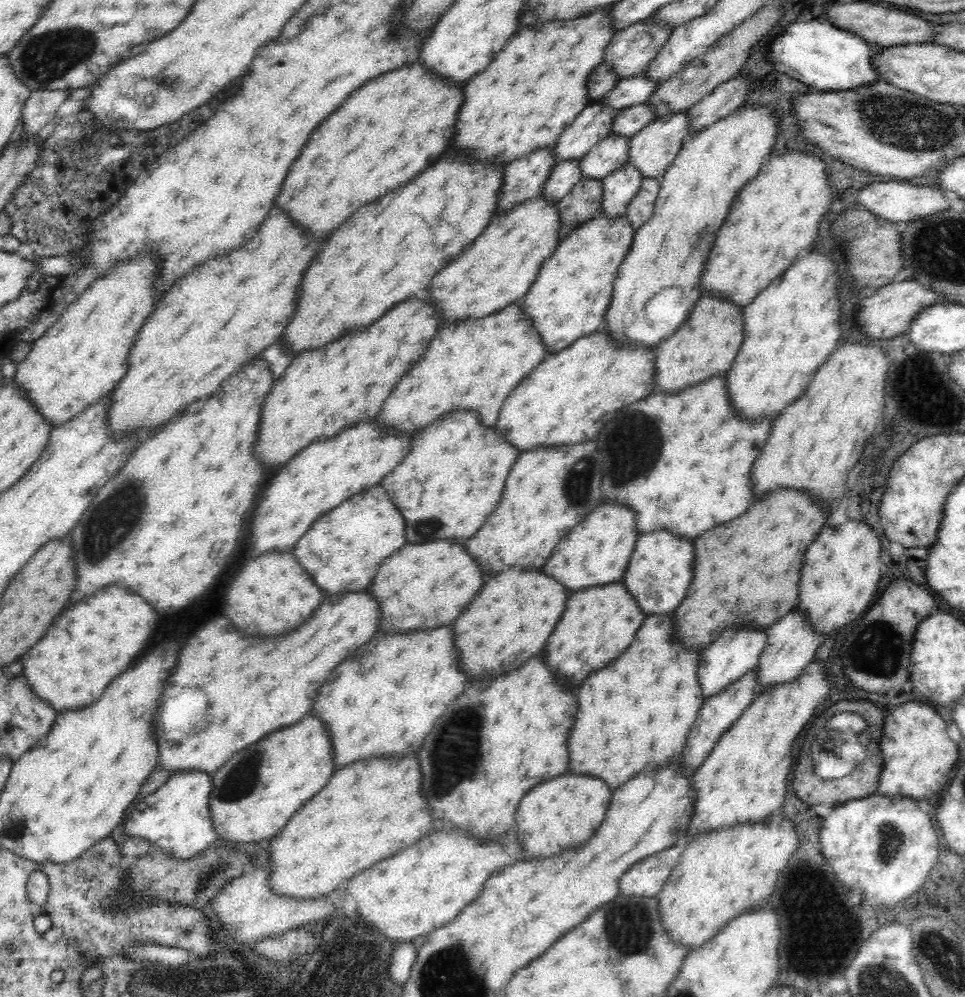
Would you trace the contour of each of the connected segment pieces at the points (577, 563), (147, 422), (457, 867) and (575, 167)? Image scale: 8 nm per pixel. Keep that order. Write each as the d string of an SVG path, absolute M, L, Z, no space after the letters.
M602 502L600 507L590 512L584 522L572 527L572 532L564 536L564 540L560 540L552 556L546 560L542 572L572 592L616 582L626 572L629 556L638 537L632 510L624 505Z
M272 208L266 220L260 224L256 236L245 242L242 248L226 258L212 258L196 272L180 278L136 332L136 338L128 350L128 371L110 392L106 412L108 437L123 439L126 435L134 435L138 442L142 442L151 436L152 428L172 420L188 404L216 394L224 378L238 372L242 364L250 363L258 352L274 344L292 318L292 312L296 312L294 300L298 296L304 268L308 268L318 250L318 240L304 236L304 232L296 228L296 224L292 224L284 212Z
M516 824L511 830L512 832L507 832L508 836L500 838L498 842L482 840L478 842L470 836L464 836L464 833L446 834L446 832L430 831L420 841L416 841L392 858L381 860L371 868L352 876L343 886L344 895L352 897L356 902L358 916L386 938L400 942L400 940L414 940L416 936L423 937L428 932L451 923L460 911L476 900L484 881L488 880L489 876L521 859L521 842L517 838Z
M572 160L572 162L558 163L554 168L551 168L550 176L544 184L540 197L548 203L556 204L567 194L570 194L580 179L582 179L580 161Z

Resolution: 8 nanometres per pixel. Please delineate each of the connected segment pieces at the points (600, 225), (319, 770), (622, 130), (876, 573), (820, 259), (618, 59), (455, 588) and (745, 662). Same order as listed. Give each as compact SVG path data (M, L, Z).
M599 213L576 230L569 232L568 236L558 243L554 252L541 264L536 280L528 288L526 296L523 296L519 304L521 304L522 314L530 319L532 329L544 343L548 356L554 356L554 353L563 351L579 338L588 336L602 327L604 312L612 298L612 282L616 278L616 270L624 260L624 256L628 254L633 236L634 231L630 228L630 223L625 216L610 219Z
M309 713L296 724L278 729L237 752L212 777L208 819L218 841L239 845L271 840L335 773L324 723Z
M648 103L619 110L610 124L610 135L631 138L639 130L654 122L654 111Z
M851 519L838 528L824 526L818 538L808 546L800 572L798 604L793 610L806 617L810 629L820 635L825 644L830 642L834 633L846 632L854 620L861 619L858 616L869 609L881 591L882 586L878 584L882 584L884 571L878 565L880 552L880 539L872 527Z
M810 250L802 253L743 308L742 344L731 368L725 374L728 400L732 402L734 412L742 418L776 418L786 406L795 403L807 391L818 368L825 364L840 344L840 303L836 299L840 272L836 262L831 260L830 256L812 253Z
M642 20L616 31L602 52L602 63L610 66L618 80L638 76L664 46L672 29Z
M436 540L432 544L408 544L386 558L376 572L368 594L372 594L380 604L380 632L410 634L416 632L410 630L414 626L410 620L418 622L418 626L426 626L426 630L450 626L476 596L480 586L482 572L466 550L460 544Z
M732 628L720 636L710 648L706 648L700 656L698 664L698 685L704 701L711 699L725 691L727 686L733 685L744 675L747 675L752 669L756 668L760 655L767 644L767 633L758 630L746 630L746 628Z

